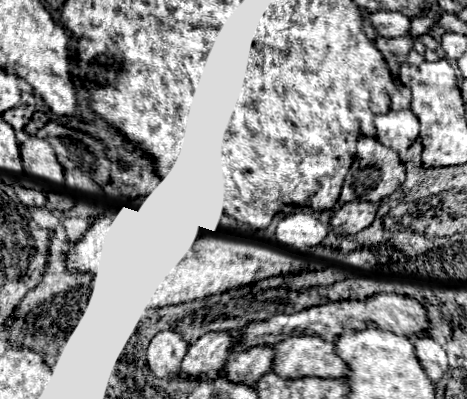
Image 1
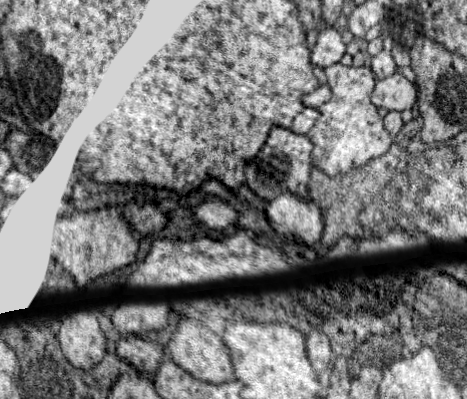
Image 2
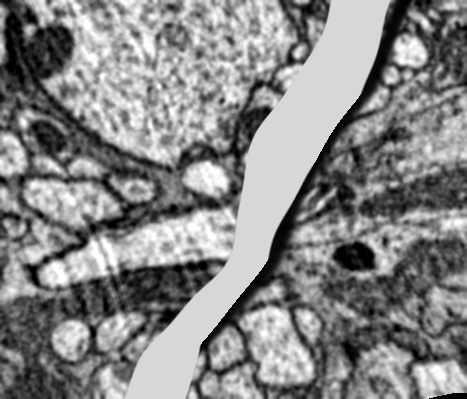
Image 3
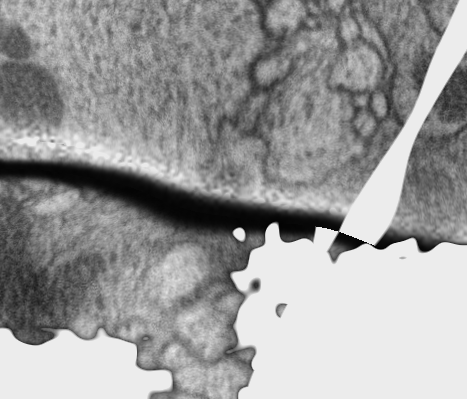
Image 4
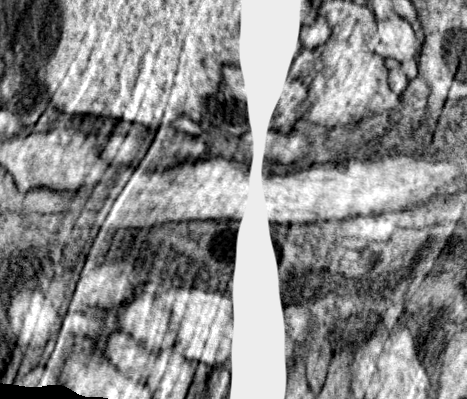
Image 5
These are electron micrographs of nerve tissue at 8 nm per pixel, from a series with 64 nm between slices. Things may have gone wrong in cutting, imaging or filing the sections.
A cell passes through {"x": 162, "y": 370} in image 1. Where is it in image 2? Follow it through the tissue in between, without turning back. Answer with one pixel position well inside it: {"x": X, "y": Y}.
{"x": 84, "y": 341}

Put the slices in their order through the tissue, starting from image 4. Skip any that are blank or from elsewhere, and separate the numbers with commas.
4, 5, 2, 3, 1

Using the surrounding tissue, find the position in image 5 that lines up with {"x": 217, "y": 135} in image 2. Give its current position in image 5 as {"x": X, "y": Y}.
{"x": 174, "y": 70}

